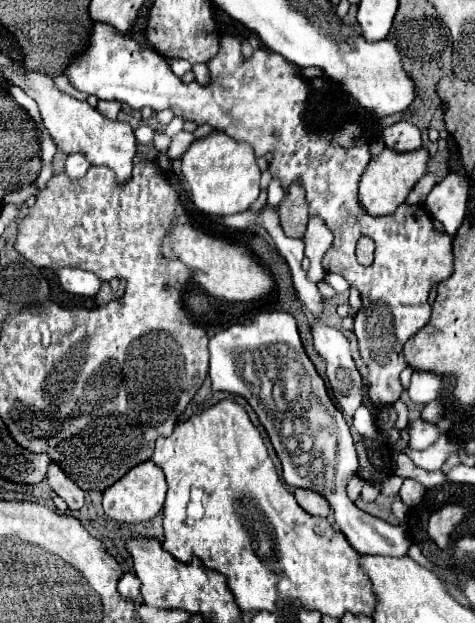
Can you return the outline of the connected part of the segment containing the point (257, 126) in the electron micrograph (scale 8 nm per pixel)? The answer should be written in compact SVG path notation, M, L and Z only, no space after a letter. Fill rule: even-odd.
M96 24L92 32L92 40L88 44L88 52L84 52L84 56L76 56L76 60L72 60L72 64L66 68L64 74L72 80L72 84L78 90L86 94L96 94L102 100L120 100L124 104L128 102L128 106L136 110L142 110L146 106L152 110L170 108L176 112L176 116L182 116L184 120L192 120L196 124L208 124L214 130L222 130L236 142L250 144L258 156L272 152L272 162L270 162L272 176L278 178L284 188L288 188L294 180L302 182L302 186L306 188L310 214L318 214L324 220L324 224L330 228L330 232L334 234L334 242L322 258L324 270L342 274L350 282L350 286L358 288L362 294L364 304L354 318L354 324L356 324L354 334L358 338L360 358L368 366L368 396L374 406L392 406L404 392L400 384L400 372L408 366L408 362L404 360L402 348L412 334L416 334L420 328L424 328L430 322L430 316L432 316L432 306L428 304L430 288L452 274L452 260L454 260L452 238L446 232L434 230L432 218L424 212L424 206L400 204L396 212L388 216L376 216L376 218L360 210L358 182L366 164L370 162L368 142L364 138L364 126L354 120L338 130L324 130L324 132L308 130L304 126L302 114L306 110L310 88L306 80L300 74L296 74L296 64L262 48L256 50L252 58L244 60L240 54L240 38L222 36L220 52L216 54L216 58L208 62L208 68L210 68L210 74L214 76L210 86L200 86L196 82L184 84L180 82L180 78L176 78L170 72L170 68L166 66L160 54L156 54L154 50L142 48L130 36L118 34L108 24ZM362 236L370 236L376 242L376 256L370 266L358 264L356 254L354 254L356 242Z

